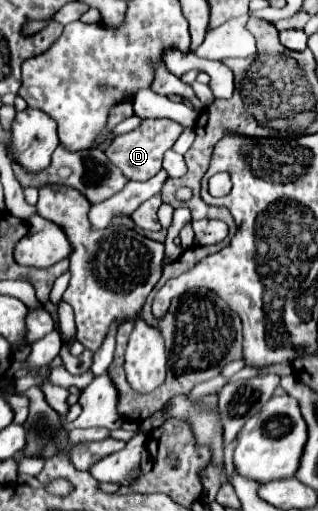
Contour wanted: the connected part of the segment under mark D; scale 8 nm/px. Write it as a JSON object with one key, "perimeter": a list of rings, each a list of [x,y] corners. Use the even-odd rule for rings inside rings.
{"perimeter":[[[145,119],[135,131],[127,135],[119,135],[111,145],[105,149],[107,157],[133,181],[147,181],[159,169],[163,161],[163,153],[177,141],[183,127],[171,119]]]}

